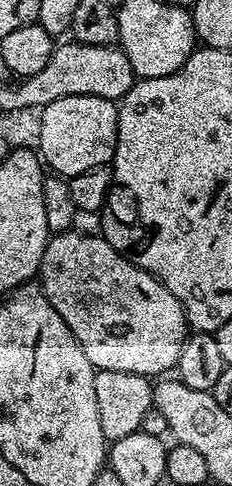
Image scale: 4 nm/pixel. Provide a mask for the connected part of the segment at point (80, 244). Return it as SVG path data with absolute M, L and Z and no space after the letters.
M73 229L51 234L39 265L37 281L43 288L43 295L49 304L53 304L57 316L65 320L69 332L73 332L77 344L81 344L96 370L163 376L166 370L174 371L178 367L183 341L189 333L183 305L165 284L117 253L106 238L99 234L82 235Z

